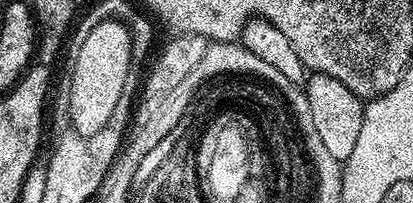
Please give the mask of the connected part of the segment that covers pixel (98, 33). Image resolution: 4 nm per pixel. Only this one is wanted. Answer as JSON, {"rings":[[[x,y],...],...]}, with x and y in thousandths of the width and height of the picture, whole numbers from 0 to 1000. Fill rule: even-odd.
{"rings":[[[242,89],[232,123],[203,177],[184,281],[174,296],[174,399],[165,414],[165,571],[174,586],[172,626],[199,670],[237,660],[247,621],[276,562],[276,522],[286,522],[286,483],[295,483],[295,443],[312,429],[310,369],[324,355],[320,325],[320,172],[315,148],[291,99]]]}

